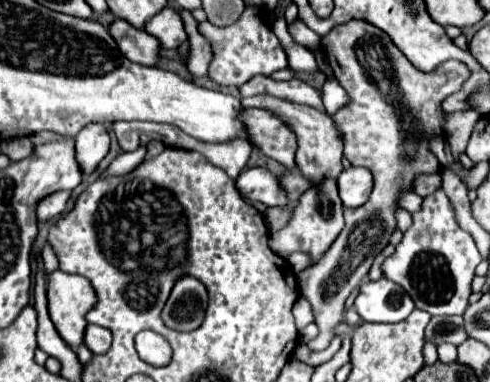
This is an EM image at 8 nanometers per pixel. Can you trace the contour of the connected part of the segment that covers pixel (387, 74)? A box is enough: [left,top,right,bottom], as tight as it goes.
[297,21,470,351]

